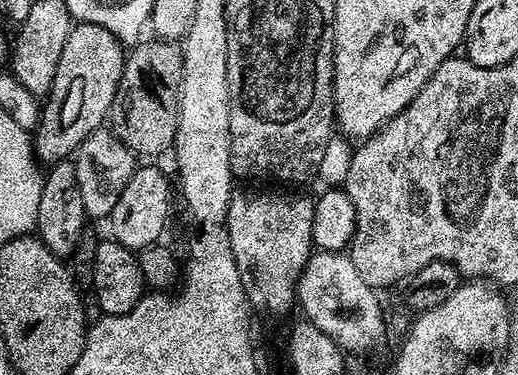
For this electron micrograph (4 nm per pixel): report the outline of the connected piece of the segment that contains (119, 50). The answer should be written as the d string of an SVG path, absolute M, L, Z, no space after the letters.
M83 20L75 23L63 46L62 56L58 58L54 82L41 111L40 122L34 136L34 151L37 159L46 164L53 164L75 153L76 148L96 128L101 127L111 113L114 94L124 69L126 52L124 46L114 34L98 23L86 23Z

